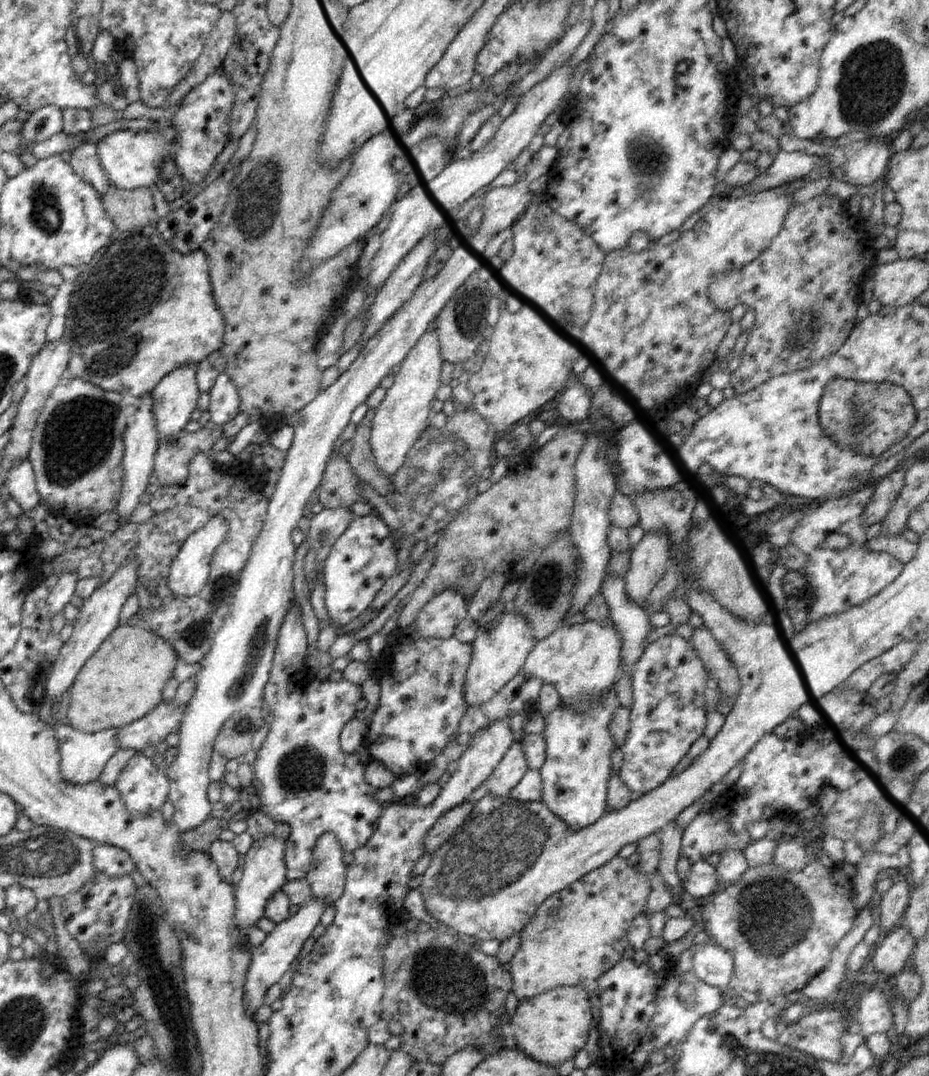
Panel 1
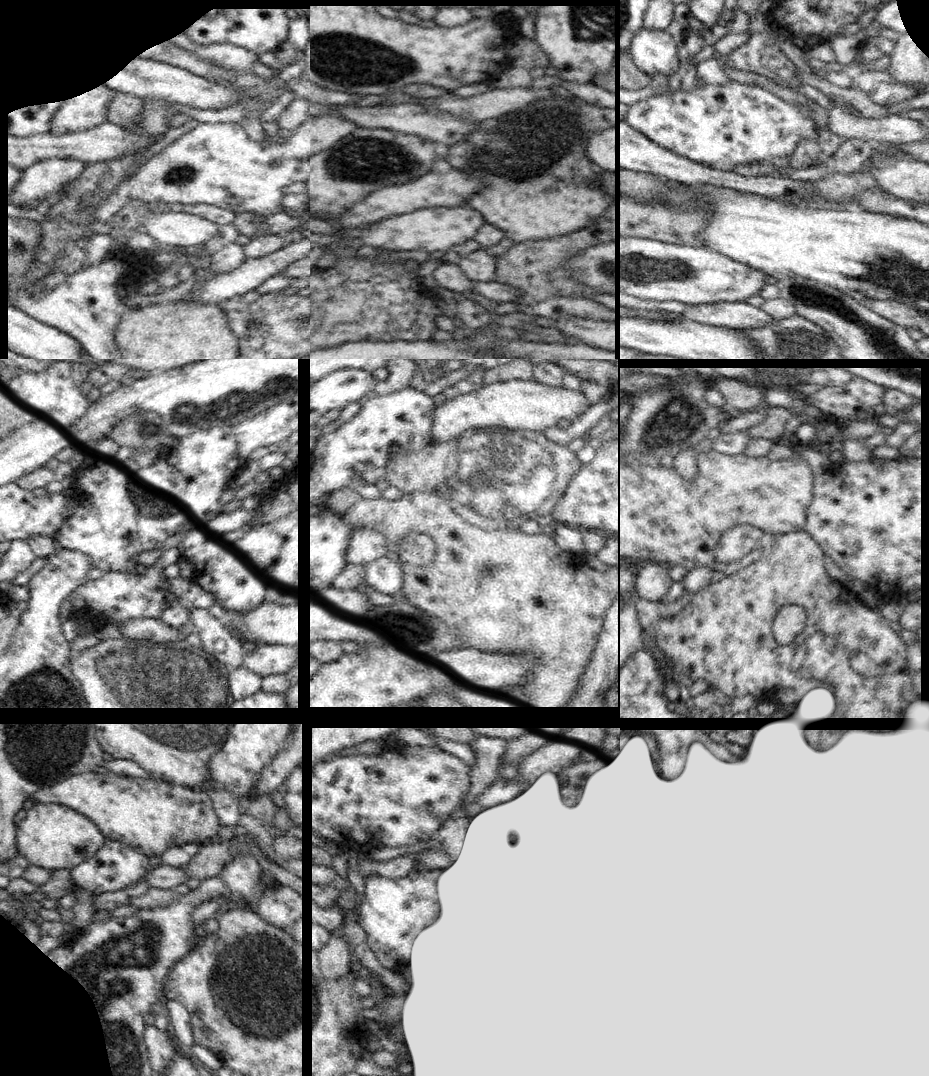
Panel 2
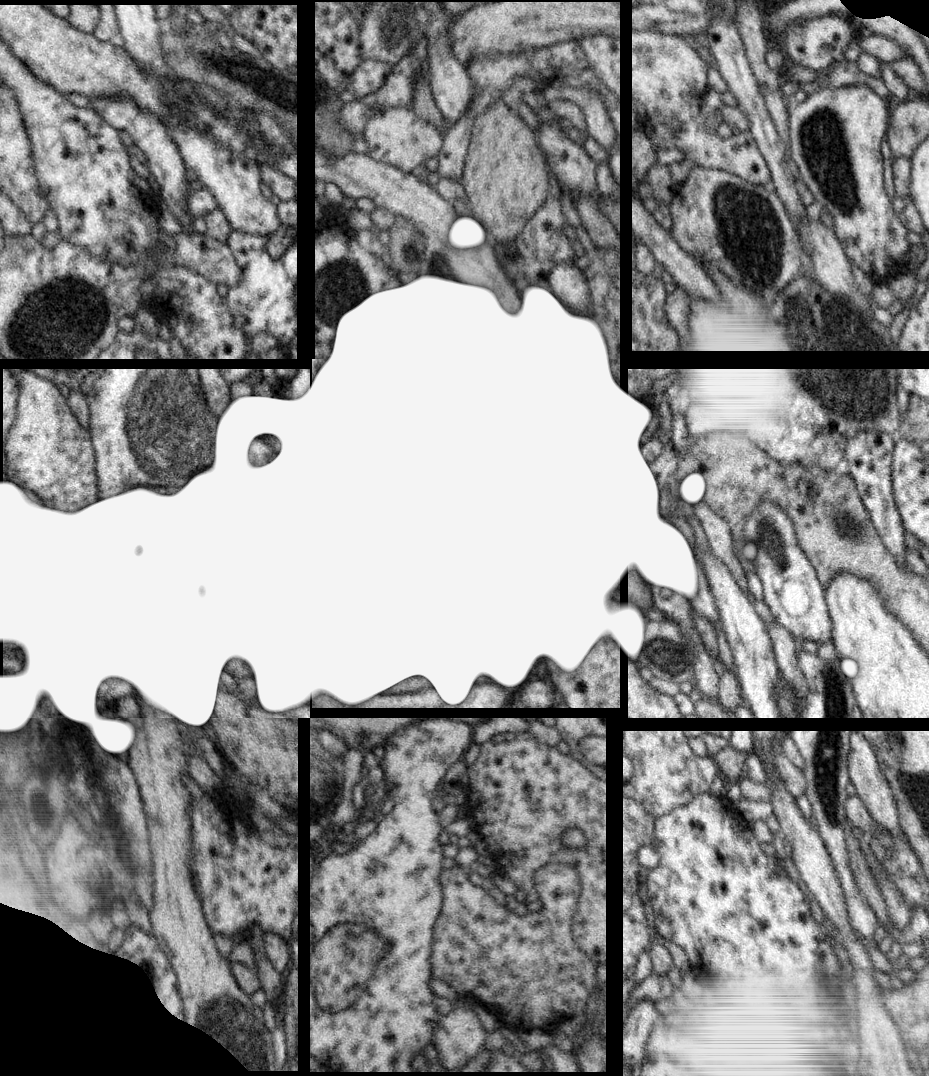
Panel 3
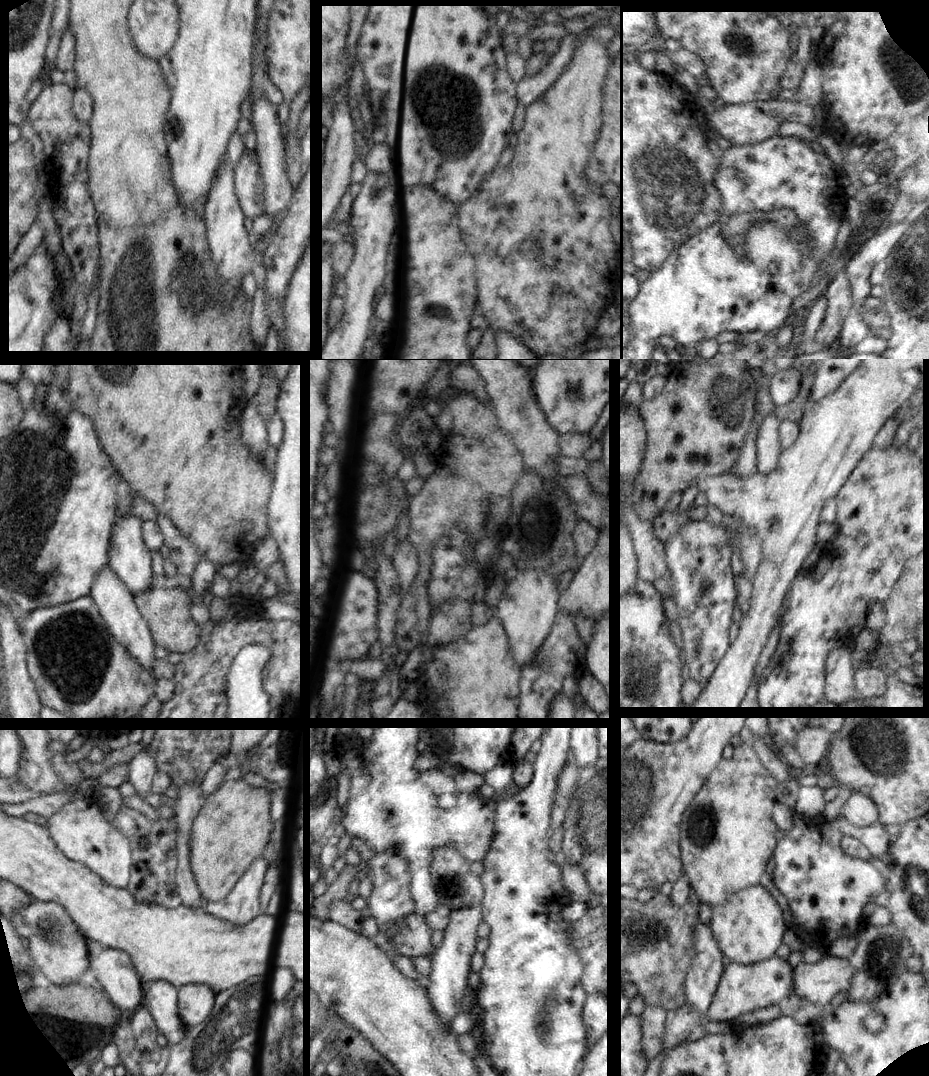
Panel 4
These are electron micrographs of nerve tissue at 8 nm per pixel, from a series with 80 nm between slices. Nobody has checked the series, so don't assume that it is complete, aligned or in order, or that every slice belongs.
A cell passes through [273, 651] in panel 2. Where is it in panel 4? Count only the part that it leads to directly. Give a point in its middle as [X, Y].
[584, 747]

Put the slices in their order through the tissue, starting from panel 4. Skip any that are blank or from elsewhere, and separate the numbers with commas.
4, 1, 3, 2

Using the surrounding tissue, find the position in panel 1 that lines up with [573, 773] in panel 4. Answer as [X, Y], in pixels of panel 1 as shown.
[480, 804]

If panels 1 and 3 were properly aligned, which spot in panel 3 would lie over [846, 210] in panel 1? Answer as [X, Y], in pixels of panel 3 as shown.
[561, 1021]

